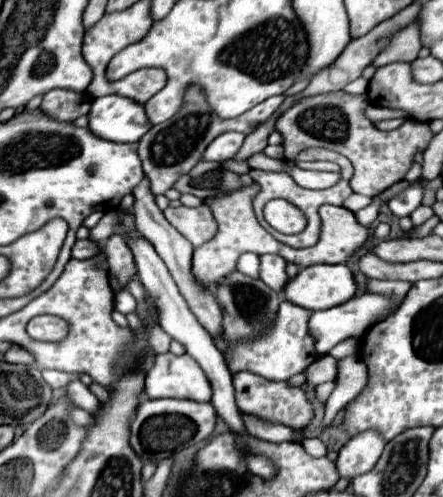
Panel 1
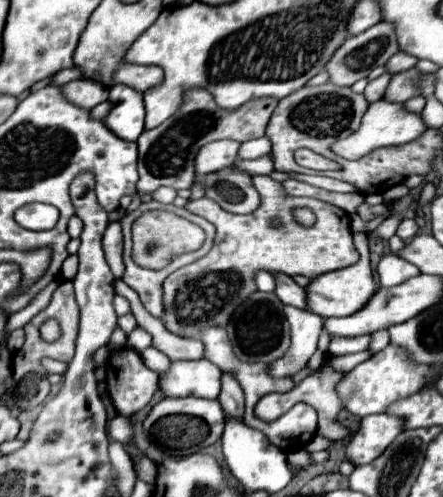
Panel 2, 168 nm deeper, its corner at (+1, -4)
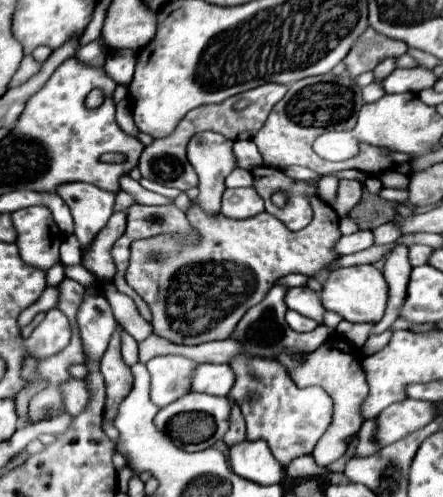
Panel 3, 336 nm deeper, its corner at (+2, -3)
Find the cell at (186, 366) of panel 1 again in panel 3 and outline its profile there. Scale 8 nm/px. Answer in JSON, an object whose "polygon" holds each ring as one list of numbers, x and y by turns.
{"polygon":[[199,364,193,374,193,392,227,396,235,384,235,372,227,364]]}

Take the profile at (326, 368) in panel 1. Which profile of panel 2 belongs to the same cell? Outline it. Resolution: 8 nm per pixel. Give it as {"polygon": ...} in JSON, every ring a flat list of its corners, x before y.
{"polygon":[[362,351,362,353,356,353,356,355,332,357,330,365,332,365,332,369,334,369,334,371,338,371,338,373,348,373,352,365,358,365,358,363,362,363,362,361,366,361,368,357,370,357,370,353,368,353,368,351]]}

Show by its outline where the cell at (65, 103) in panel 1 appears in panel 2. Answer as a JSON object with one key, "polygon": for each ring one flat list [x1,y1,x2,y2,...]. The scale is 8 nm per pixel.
{"polygon":[[86,79,70,81,70,83,62,85,60,91,62,91,62,95,64,95,66,101,70,101,74,105,80,105,82,109,92,109,98,103,102,103,102,101,108,99,108,89,104,89,98,83,86,81]]}

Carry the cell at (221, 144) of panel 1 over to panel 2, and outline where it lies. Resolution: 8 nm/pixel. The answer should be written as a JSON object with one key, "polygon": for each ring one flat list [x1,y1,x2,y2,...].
{"polygon":[[212,141,204,145,196,155,196,173,206,175,224,167,230,167,238,155,238,141]]}

